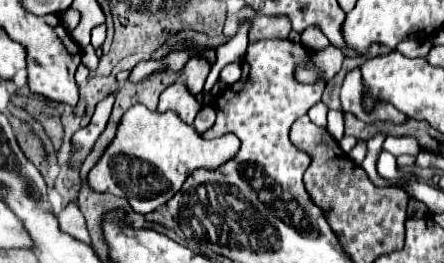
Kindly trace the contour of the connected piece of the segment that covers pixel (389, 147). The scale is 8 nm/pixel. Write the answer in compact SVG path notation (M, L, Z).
M388 136L384 140L384 146L382 146L386 152L390 152L392 156L402 156L402 154L408 154L408 156L418 156L420 152L420 146L414 138L408 138L408 136Z

